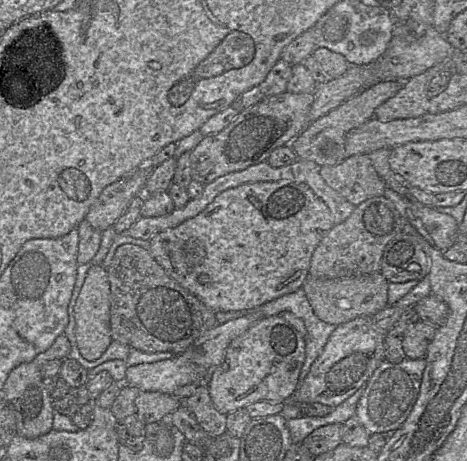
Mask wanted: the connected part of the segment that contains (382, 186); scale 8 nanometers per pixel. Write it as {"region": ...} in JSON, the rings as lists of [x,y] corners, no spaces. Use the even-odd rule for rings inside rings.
{"region":[[[366,154],[350,156],[337,165],[321,166],[319,173],[328,186],[354,206],[358,206],[369,198],[383,196],[387,188],[386,182],[377,174]]]}

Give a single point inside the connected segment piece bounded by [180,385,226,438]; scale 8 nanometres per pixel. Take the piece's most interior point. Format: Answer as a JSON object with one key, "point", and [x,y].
{"point":[213,422]}

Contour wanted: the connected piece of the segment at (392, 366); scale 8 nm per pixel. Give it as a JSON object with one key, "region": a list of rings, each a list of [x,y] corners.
{"region":[[[406,357],[400,363],[384,360],[378,366],[366,384],[354,415],[370,435],[394,432],[407,420],[418,399],[426,365],[426,357]]]}

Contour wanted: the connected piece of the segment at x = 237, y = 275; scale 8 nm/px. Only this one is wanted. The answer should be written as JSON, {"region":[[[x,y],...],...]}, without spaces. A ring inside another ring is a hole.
{"region":[[[246,183],[223,191],[196,216],[154,235],[149,253],[213,312],[254,310],[302,287],[315,248],[334,225],[328,207],[306,184]],[[200,275],[209,276],[210,282],[199,283]]]}

